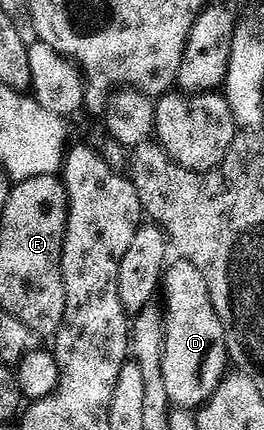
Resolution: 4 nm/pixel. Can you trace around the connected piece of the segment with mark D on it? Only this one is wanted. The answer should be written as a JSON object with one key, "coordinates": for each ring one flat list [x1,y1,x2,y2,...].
{"coordinates":[[176,288,163,305,164,353,162,354,162,378,166,382,169,405,180,410,205,407,215,396,221,381,226,378,224,367,230,361,224,350,220,324,208,305,207,295,188,288]]}

